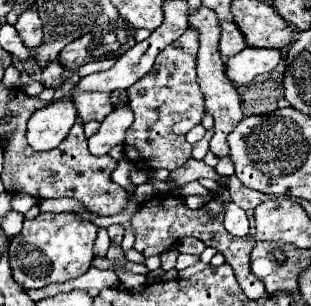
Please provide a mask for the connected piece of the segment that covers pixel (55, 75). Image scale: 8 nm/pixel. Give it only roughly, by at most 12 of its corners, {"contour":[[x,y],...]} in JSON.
{"contour":[[59,61],[41,71],[45,87],[63,85],[63,67]]}

